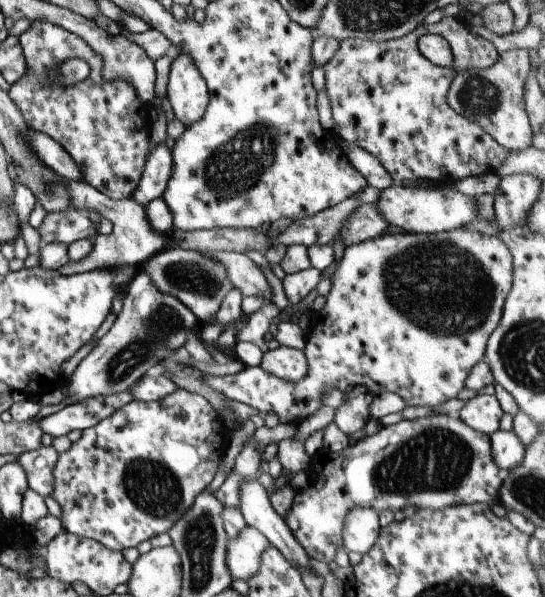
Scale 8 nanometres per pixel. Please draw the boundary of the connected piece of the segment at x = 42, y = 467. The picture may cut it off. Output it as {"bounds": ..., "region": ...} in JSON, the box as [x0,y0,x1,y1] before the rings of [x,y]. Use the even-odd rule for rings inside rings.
{"bounds":[16,446,58,498],"region":[[[42,446],[36,451],[20,454],[16,459],[26,471],[28,485],[43,498],[54,493],[54,466],[58,461],[58,452],[52,446]]]}

